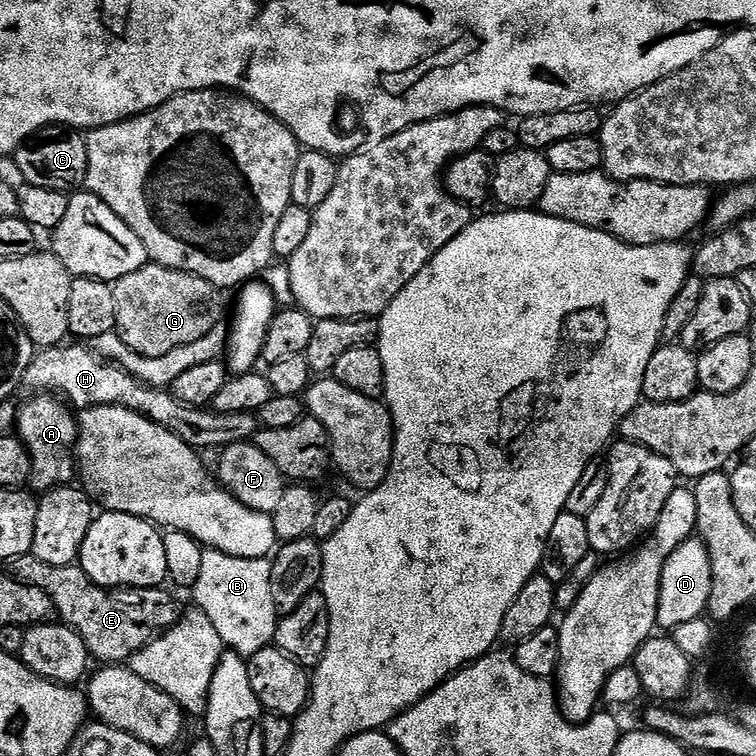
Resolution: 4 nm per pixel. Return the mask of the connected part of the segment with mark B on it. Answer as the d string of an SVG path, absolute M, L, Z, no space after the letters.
M212 549L204 551L198 580L192 587L195 607L202 610L214 625L225 647L242 657L269 647L279 624L279 612L274 606L270 587L272 564L269 559L242 559Z

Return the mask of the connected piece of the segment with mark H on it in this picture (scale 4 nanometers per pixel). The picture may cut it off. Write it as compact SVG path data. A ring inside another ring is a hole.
M80 342L73 345L73 348L61 346L37 351L30 370L26 370L23 387L29 388L29 393L32 394L55 394L76 410L104 407L107 404L129 408L145 416L147 420L154 421L158 426L170 430L178 438L182 438L182 442L197 450L223 450L251 441L260 433L262 425L257 413L222 414L207 407L195 408L183 404L173 398L171 391L143 384L120 365L103 360L91 347Z

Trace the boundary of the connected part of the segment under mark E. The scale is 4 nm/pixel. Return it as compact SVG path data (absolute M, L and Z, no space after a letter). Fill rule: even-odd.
M31 554L7 561L6 571L18 582L38 586L38 590L42 590L42 594L50 594L55 615L68 627L75 630L82 638L82 642L86 642L89 657L93 661L100 660L96 662L104 666L120 666L131 661L135 652L145 648L160 633L167 632L168 629L174 627L178 619L176 600L170 593L164 592L163 587L118 588L115 590L103 588L95 584L76 564L49 566L46 562L42 562L42 558Z

